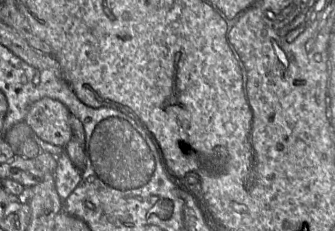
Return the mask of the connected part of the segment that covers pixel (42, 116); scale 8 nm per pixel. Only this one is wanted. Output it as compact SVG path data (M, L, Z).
M43 97L31 104L24 121L42 140L65 147L73 136L70 114L62 102Z

